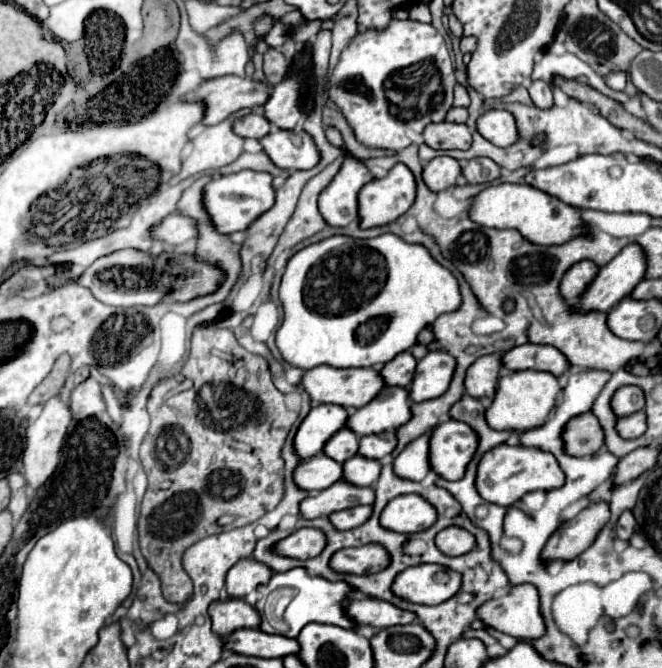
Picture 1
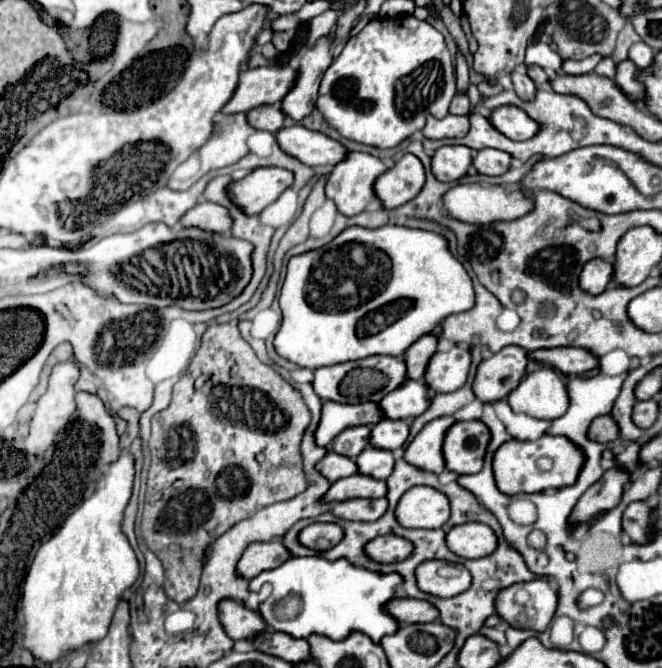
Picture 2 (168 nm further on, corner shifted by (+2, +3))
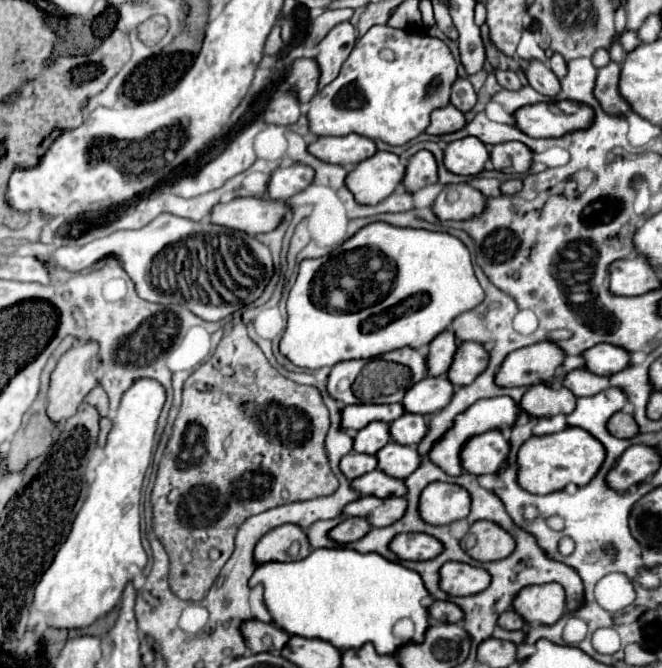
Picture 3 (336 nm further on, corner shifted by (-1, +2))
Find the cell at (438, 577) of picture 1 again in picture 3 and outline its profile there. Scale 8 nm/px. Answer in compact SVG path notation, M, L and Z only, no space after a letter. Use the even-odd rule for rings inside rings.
M448 561L440 567L440 589L450 595L474 595L490 585L490 575L482 567Z

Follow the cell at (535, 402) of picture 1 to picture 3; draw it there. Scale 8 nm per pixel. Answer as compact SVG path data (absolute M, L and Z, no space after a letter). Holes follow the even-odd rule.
M536 383L526 389L520 407L534 419L554 417L560 413L570 415L576 407L576 397L566 387L554 389L548 383Z

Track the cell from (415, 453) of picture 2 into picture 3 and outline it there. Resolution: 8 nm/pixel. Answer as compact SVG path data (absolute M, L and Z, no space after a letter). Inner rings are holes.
M492 397L492 399L482 399L482 401L476 401L474 405L470 405L466 411L458 413L454 417L454 423L452 427L432 445L432 449L428 451L428 459L438 465L444 473L448 475L460 475L462 473L462 467L460 467L460 447L474 435L480 435L484 431L490 431L490 429L500 429L502 425L514 425L516 417L520 415L520 407L510 399L510 397Z

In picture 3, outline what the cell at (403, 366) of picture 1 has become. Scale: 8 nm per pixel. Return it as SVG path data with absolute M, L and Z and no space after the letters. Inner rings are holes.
M452 331L440 333L430 345L428 345L428 355L426 355L426 365L428 365L428 375L438 377L444 375L446 369L450 367L450 361L456 351L456 337Z

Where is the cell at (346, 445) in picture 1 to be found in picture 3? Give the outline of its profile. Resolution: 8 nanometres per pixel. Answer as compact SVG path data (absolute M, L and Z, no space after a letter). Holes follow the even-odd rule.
M374 421L370 425L366 425L364 429L356 431L354 435L354 451L356 453L368 453L374 455L378 449L382 449L388 441L390 441L390 433L388 433L388 423L382 421Z

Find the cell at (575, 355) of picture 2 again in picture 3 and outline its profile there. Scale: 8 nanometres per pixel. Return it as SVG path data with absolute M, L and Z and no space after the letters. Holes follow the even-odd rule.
M598 343L582 353L584 367L596 375L612 375L628 367L628 353L620 347Z

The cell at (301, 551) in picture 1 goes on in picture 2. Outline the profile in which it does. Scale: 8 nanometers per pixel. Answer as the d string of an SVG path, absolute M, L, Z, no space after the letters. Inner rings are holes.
M309 524L301 530L299 542L317 552L325 552L343 540L343 528L339 524Z

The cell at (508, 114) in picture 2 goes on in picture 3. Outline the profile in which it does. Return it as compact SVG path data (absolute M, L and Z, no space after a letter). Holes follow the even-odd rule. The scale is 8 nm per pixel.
M550 101L518 109L514 115L516 127L534 139L562 137L564 133L586 129L592 123L594 111L576 101Z

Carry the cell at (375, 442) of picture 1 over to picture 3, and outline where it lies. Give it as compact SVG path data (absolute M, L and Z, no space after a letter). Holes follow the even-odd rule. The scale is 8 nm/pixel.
M404 413L402 417L390 423L392 441L400 445L416 445L426 435L426 425L428 425L428 419L424 415Z

